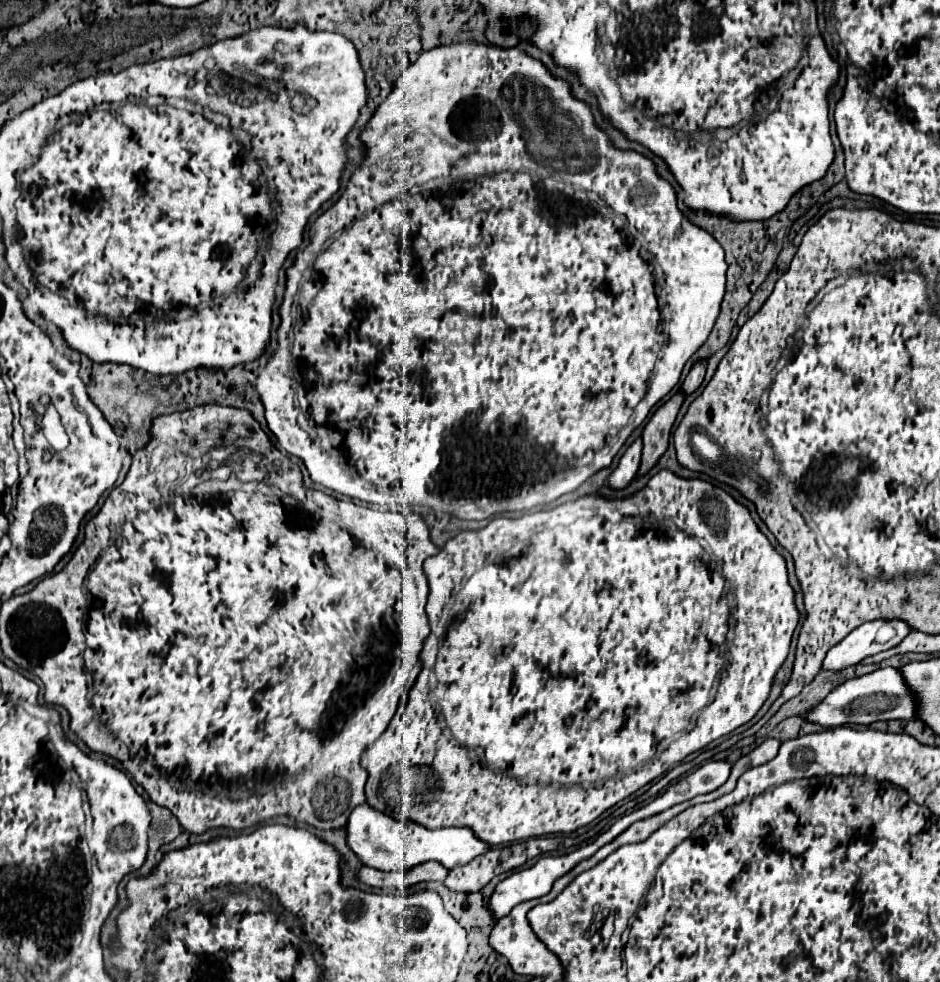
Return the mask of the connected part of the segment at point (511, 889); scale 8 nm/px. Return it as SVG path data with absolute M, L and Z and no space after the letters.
M599 838L599 840L595 840L593 844L587 844L587 846L583 846L583 848L577 848L575 852L565 854L565 856L543 856L543 858L537 860L531 868L513 872L509 878L505 878L503 882L497 884L497 888L495 888L495 892L493 892L493 896L491 896L491 900L489 900L489 908L493 910L493 916L495 916L495 918L507 916L517 904L521 904L521 902L525 902L525 900L533 900L533 898L545 896L545 894L551 890L551 886L553 886L553 882L555 882L557 878L561 878L565 872L569 872L571 868L575 868L581 860L591 858L591 856L603 846L603 842L605 842L605 840Z

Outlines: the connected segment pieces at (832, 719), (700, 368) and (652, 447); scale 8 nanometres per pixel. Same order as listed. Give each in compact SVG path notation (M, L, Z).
M879 668L871 674L847 680L805 716L809 722L817 722L821 726L841 726L841 724L867 726L877 720L917 720L917 704L899 668Z
M699 360L699 362L693 364L693 368L689 370L689 374L687 374L687 378L685 378L683 386L681 386L685 394L691 394L693 390L697 390L701 386L703 376L705 376L705 366L707 366L707 360Z
M679 390L675 396L671 396L663 406L657 408L657 412L651 416L643 430L643 458L641 458L641 468L637 474L645 474L655 466L659 456L667 450L669 446L669 432L675 422L675 416L683 404L685 394Z

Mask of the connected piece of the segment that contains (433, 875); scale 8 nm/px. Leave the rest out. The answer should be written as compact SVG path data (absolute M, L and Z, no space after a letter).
M425 862L417 868L411 868L407 870L407 880L409 884L417 884L417 882L423 882L423 880L439 880L443 882L443 878L449 874L449 870L437 862Z

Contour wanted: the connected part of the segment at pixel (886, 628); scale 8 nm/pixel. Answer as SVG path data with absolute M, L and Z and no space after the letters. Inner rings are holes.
M899 618L865 622L829 650L823 660L823 670L843 670L859 664L867 656L897 646L909 632L911 628Z

